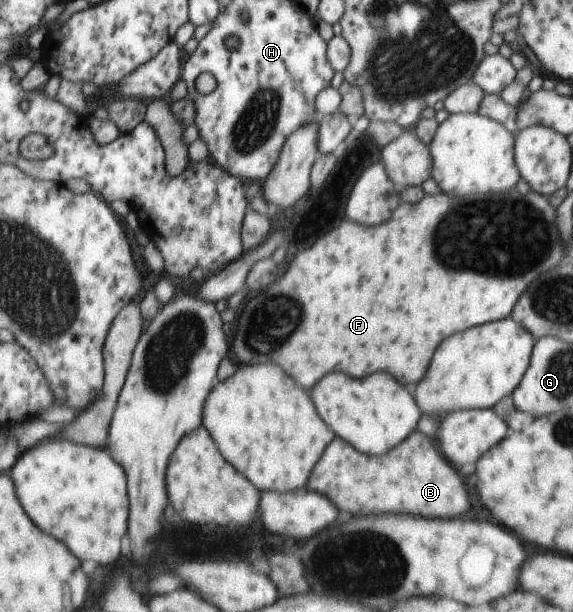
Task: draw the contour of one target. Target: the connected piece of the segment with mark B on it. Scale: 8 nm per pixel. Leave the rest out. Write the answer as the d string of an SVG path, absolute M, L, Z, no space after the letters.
M416 431L408 442L399 442L396 450L380 456L362 454L341 438L324 450L316 461L316 470L304 488L312 488L340 510L350 514L412 514L424 518L454 518L468 512L470 502L456 472L442 460L438 444Z

